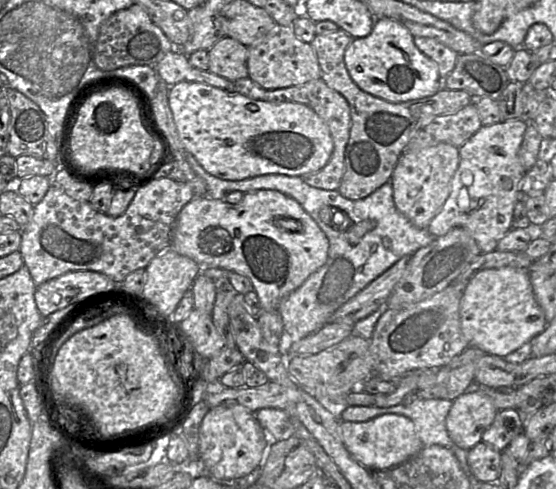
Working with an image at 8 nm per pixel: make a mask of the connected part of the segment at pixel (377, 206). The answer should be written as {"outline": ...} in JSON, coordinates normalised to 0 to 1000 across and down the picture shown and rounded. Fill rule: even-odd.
{"outline":[[[333,307],[333,325],[340,339],[371,376],[371,401],[387,409],[401,409],[405,401],[419,391],[444,395],[462,389],[496,389],[534,411],[543,425],[561,444],[592,493],[590,530],[583,544],[563,558],[536,591],[514,605],[500,626],[513,675],[513,720],[522,728],[522,706],[567,681],[586,665],[601,638],[633,611],[644,597],[656,589],[674,569],[700,550],[707,540],[727,524],[741,524],[752,509],[768,503],[782,483],[766,468],[743,460],[712,425],[707,409],[707,384],[701,372],[694,372],[671,395],[647,409],[629,409],[615,401],[606,389],[583,389],[550,376],[540,360],[514,360],[505,356],[468,358],[439,368],[412,370],[399,368],[372,354],[353,325]],[[653,452],[676,454],[676,462],[651,483],[640,501],[628,491],[626,472],[629,464]],[[689,487],[703,491],[703,507],[692,507],[687,499]]]}

